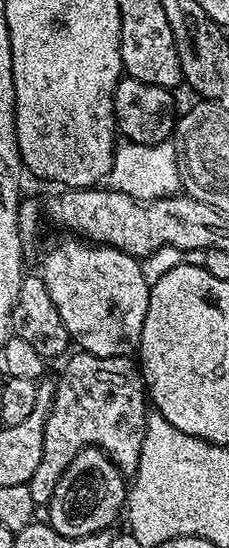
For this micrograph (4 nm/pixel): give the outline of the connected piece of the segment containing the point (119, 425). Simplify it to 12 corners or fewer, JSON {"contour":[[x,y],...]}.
{"contour":[[129,356],[64,361],[28,483],[48,505],[95,447],[126,478],[143,450],[147,389]]}

